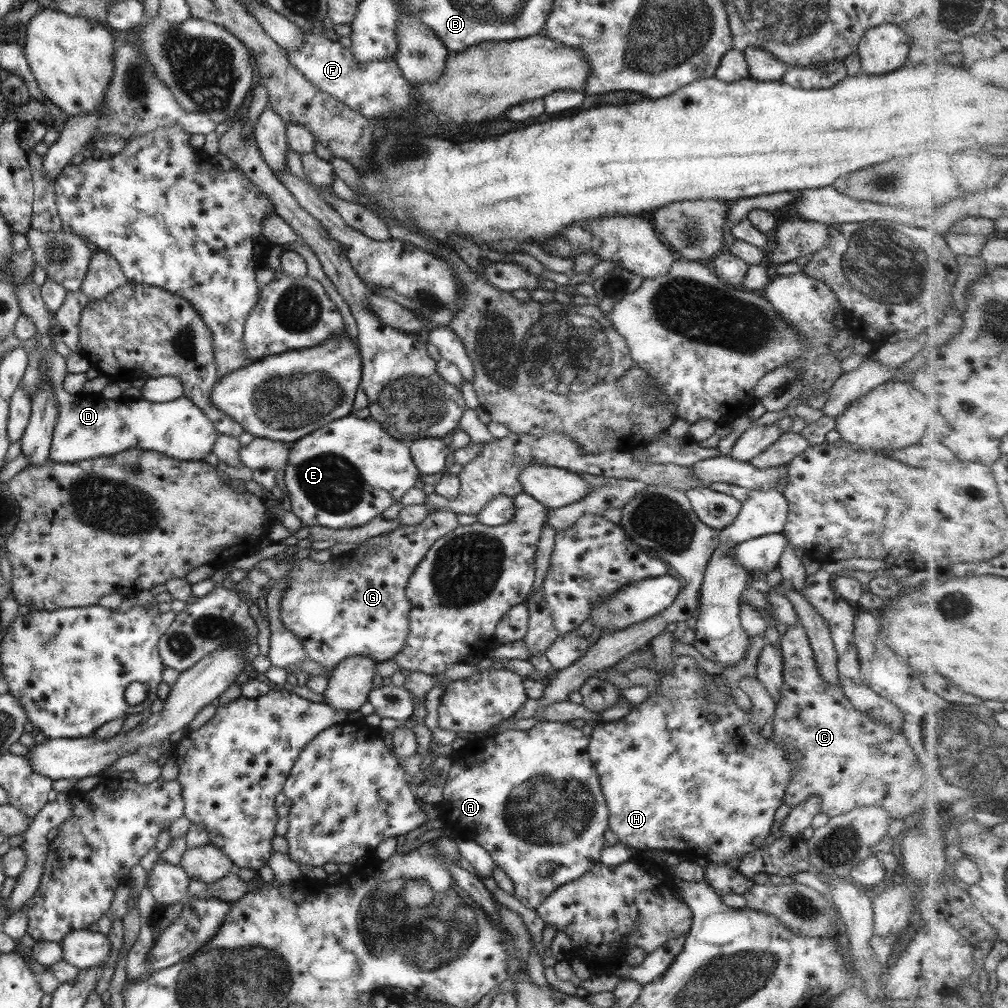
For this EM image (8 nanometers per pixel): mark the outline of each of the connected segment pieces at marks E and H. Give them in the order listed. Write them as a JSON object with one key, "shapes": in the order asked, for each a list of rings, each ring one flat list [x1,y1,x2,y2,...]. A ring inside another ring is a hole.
{"shapes":[[[355,414,332,420,293,441,288,450,283,474,285,488,290,494,290,511,302,526,323,526,345,531,361,527,375,516,381,515,385,508,399,501,406,490,413,488,420,476,411,460,408,444,391,438,369,416,360,419]],[[688,655,675,656,675,666,669,676,659,679,659,688,648,692,648,697,639,704,631,705,631,710,613,722,597,722,590,734,587,752,589,760,596,767,600,789,610,815,609,830,617,835,617,842,623,846,637,850,653,849,671,853,692,852,695,856,707,862,727,865,729,860,741,860,745,854,756,848,765,846,764,838,769,836,769,828,773,822,773,815,777,807,782,805,786,784,791,780,795,770,798,752,795,749,786,749,778,745,772,738,763,737,759,733,761,728,753,726,751,713,743,711,735,705,733,697,726,701,715,701,706,697,706,690,702,687,705,674,695,668,695,660],[714,712,717,720,714,723,707,721,707,714]]]}

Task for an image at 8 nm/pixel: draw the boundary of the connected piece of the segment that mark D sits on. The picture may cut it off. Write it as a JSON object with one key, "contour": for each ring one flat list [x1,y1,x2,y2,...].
{"contour":[[62,388,50,392,57,407,48,454,53,462,79,462,111,456,127,449,163,453,178,461,202,461,210,452,218,433,203,413,183,395,169,402,149,402,123,394,117,399,104,399,100,393,72,395]]}

